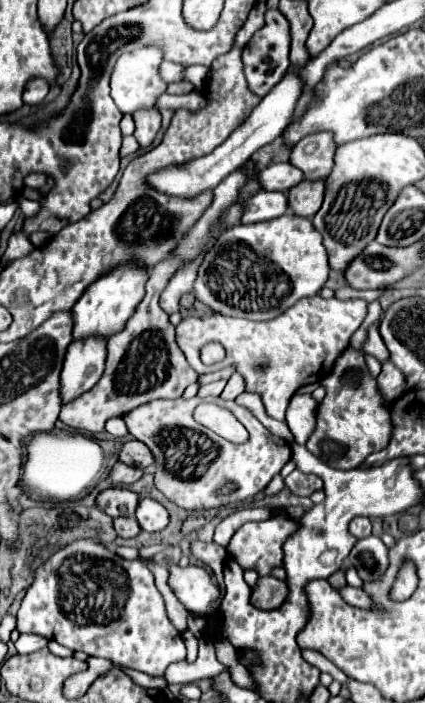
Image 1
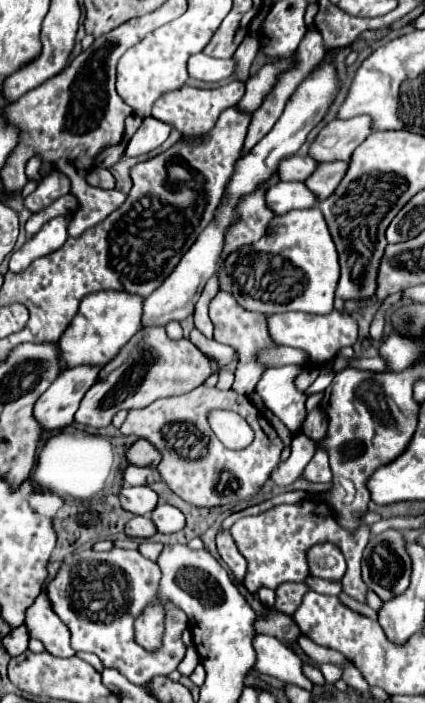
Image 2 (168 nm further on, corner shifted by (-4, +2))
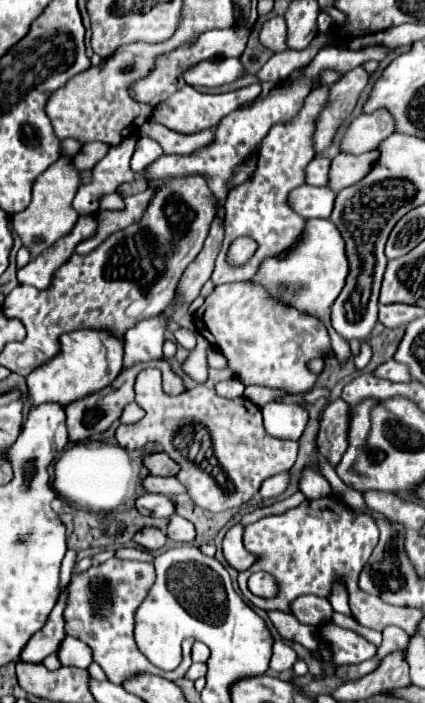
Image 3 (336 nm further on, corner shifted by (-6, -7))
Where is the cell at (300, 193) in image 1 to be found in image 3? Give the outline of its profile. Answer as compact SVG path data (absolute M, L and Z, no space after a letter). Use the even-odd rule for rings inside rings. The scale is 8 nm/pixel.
M378 150L366 152L366 154L344 154L340 152L330 166L330 188L334 192L352 186L356 182L360 182L360 178L364 178L368 174L368 170L372 170L372 166L376 164L376 158L380 156Z

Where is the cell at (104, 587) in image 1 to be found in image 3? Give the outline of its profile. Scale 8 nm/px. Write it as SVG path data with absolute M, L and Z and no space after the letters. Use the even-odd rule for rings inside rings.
M110 558L100 566L90 566L82 574L74 574L74 578L70 580L70 596L64 612L66 632L68 636L78 638L92 648L94 662L102 666L108 680L114 684L122 684L128 676L134 676L138 672L150 672L166 680L178 680L186 674L186 670L192 664L190 660L190 650L194 644L192 638L182 642L182 662L172 672L164 672L150 664L134 642L134 614L142 600L146 598L146 592L152 588L154 578L156 574L152 562ZM94 602L98 602L98 606L94 606Z

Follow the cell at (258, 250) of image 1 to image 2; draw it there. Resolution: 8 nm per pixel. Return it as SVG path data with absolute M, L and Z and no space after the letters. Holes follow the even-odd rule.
M318 207L274 217L260 241L230 253L218 267L220 289L234 295L244 309L266 317L286 311L330 313L338 277L338 253Z

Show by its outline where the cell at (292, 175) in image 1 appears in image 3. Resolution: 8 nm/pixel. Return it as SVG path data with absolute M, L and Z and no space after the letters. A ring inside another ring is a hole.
M316 156L306 168L306 182L312 186L328 186L328 170L330 170L330 158Z

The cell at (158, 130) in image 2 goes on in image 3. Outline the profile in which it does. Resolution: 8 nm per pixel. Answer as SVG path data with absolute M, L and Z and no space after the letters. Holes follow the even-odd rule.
M138 138L136 142L136 150L134 150L134 156L132 156L132 162L130 162L130 168L134 172L142 172L144 168L148 168L152 162L156 162L164 152L160 150L160 144L154 142L152 138Z

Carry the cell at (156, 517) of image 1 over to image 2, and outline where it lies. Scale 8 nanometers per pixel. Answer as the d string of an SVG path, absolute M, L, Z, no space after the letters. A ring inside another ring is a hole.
M158 503L156 509L152 511L152 521L160 533L176 533L184 527L184 515L180 509L168 505L168 503Z

